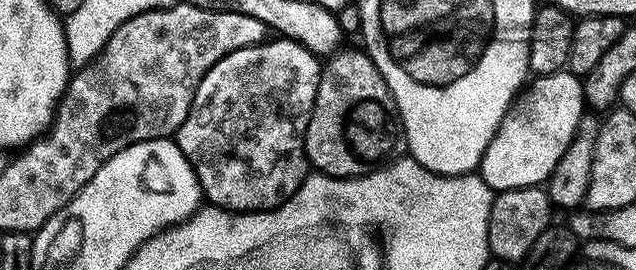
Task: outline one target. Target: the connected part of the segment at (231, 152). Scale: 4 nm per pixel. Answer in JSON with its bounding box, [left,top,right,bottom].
[173,39,321,212]

